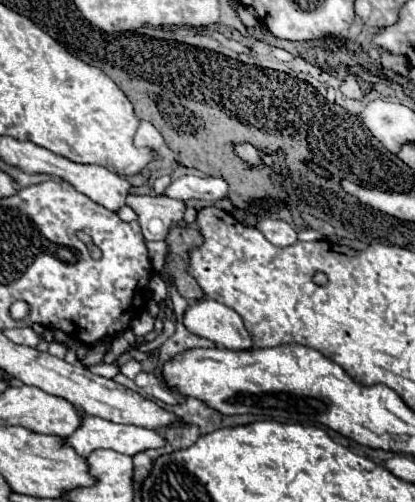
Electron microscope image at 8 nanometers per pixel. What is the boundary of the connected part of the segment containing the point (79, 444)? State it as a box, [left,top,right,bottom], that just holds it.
[66,415,166,457]

